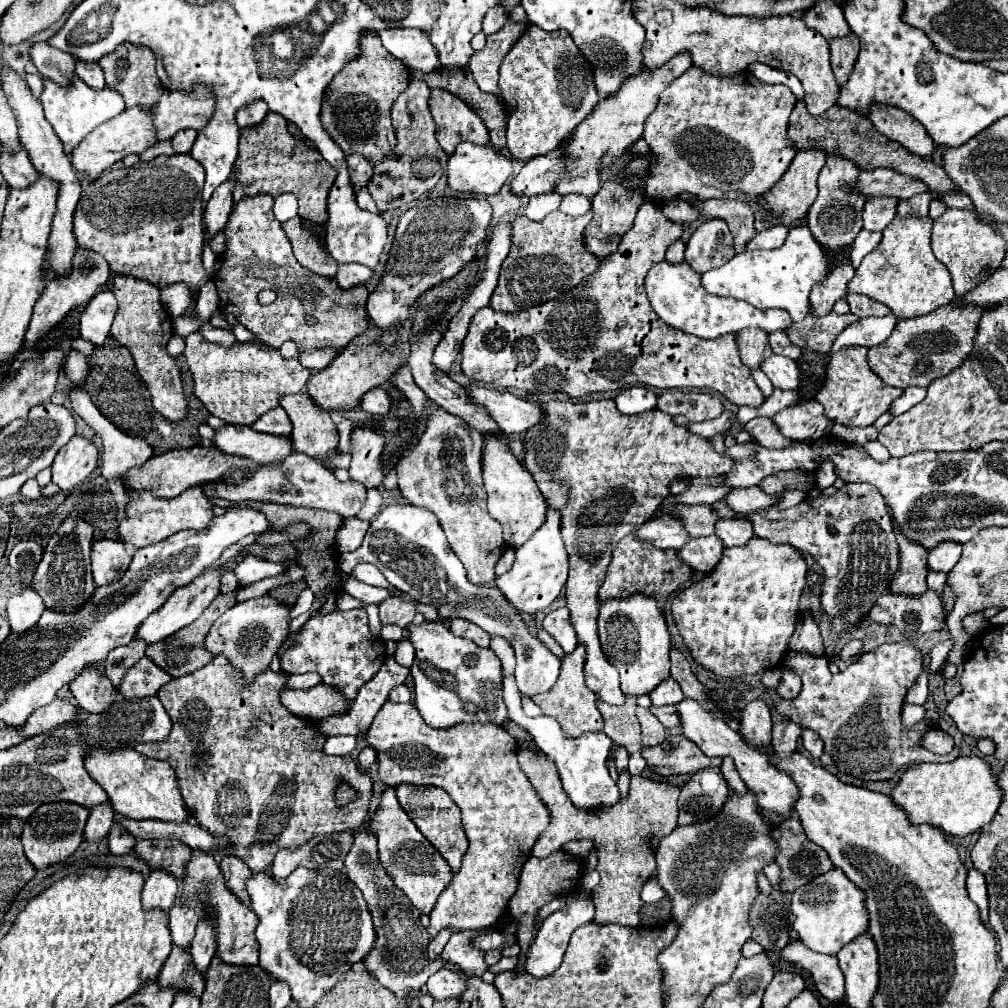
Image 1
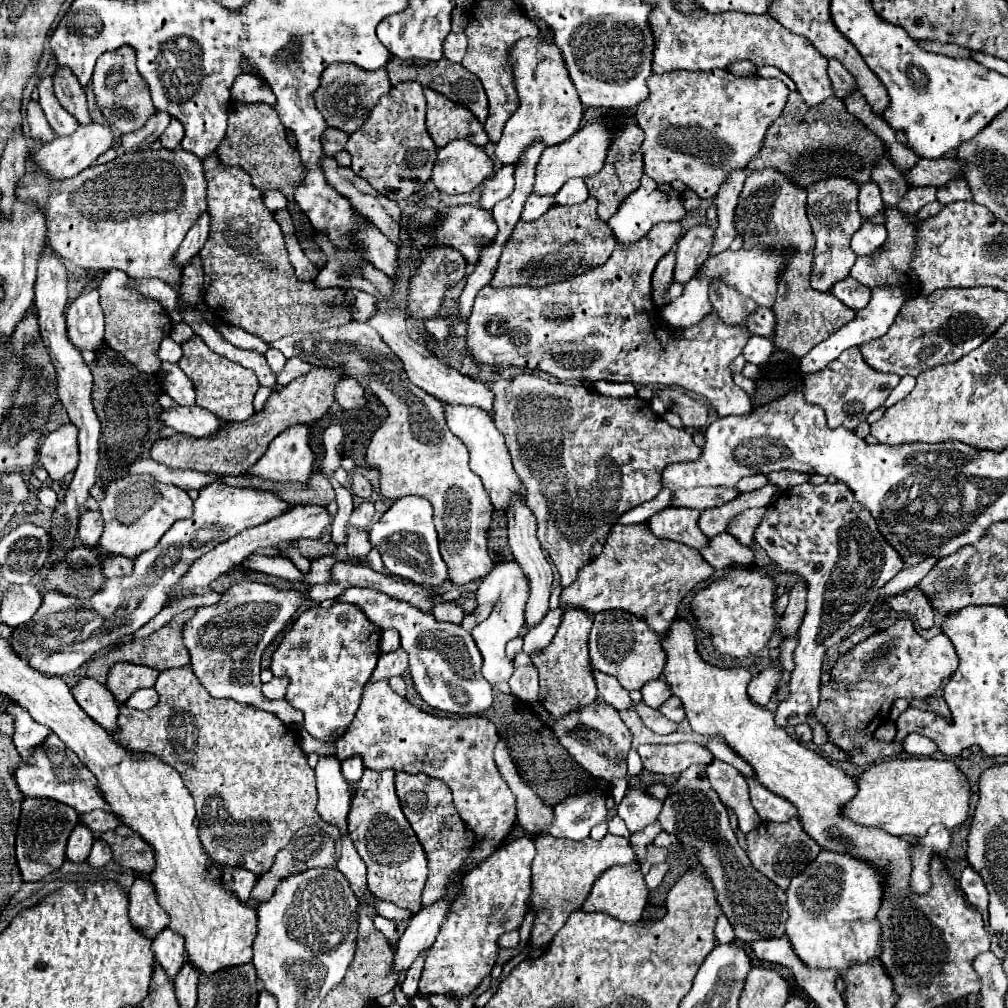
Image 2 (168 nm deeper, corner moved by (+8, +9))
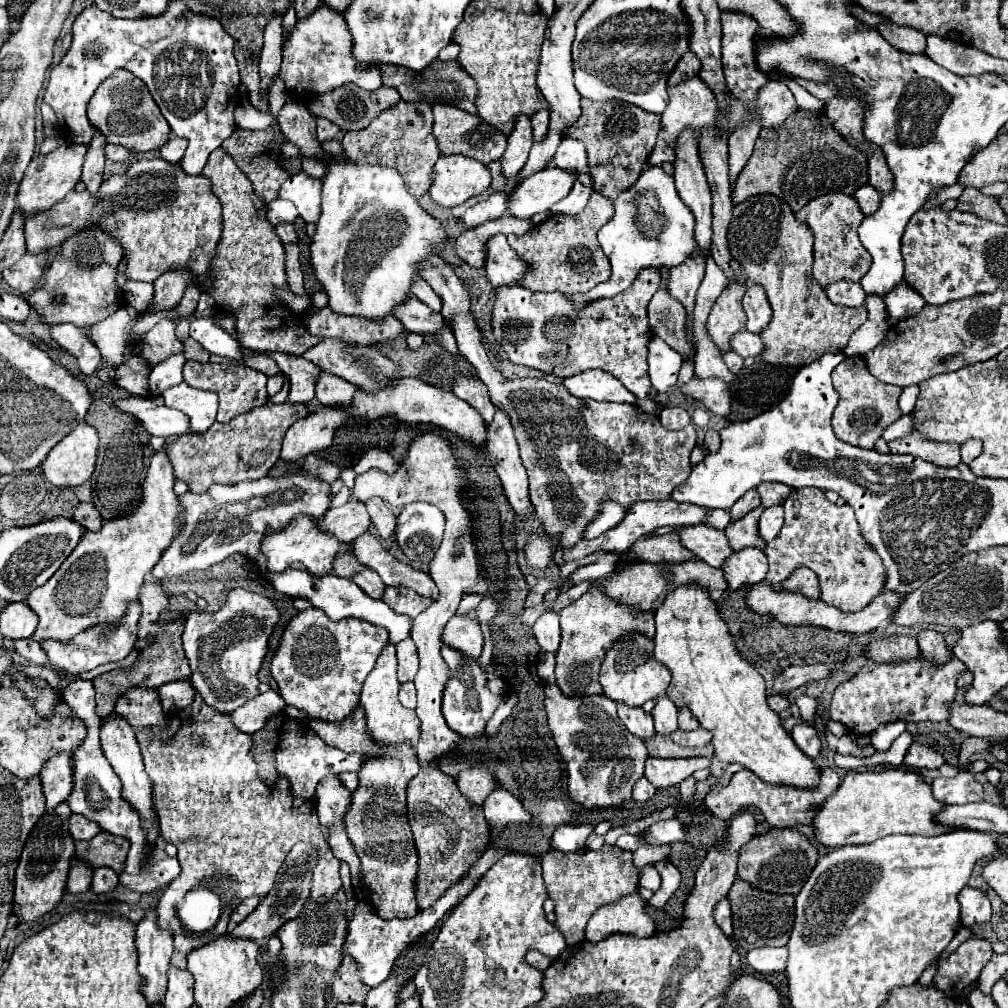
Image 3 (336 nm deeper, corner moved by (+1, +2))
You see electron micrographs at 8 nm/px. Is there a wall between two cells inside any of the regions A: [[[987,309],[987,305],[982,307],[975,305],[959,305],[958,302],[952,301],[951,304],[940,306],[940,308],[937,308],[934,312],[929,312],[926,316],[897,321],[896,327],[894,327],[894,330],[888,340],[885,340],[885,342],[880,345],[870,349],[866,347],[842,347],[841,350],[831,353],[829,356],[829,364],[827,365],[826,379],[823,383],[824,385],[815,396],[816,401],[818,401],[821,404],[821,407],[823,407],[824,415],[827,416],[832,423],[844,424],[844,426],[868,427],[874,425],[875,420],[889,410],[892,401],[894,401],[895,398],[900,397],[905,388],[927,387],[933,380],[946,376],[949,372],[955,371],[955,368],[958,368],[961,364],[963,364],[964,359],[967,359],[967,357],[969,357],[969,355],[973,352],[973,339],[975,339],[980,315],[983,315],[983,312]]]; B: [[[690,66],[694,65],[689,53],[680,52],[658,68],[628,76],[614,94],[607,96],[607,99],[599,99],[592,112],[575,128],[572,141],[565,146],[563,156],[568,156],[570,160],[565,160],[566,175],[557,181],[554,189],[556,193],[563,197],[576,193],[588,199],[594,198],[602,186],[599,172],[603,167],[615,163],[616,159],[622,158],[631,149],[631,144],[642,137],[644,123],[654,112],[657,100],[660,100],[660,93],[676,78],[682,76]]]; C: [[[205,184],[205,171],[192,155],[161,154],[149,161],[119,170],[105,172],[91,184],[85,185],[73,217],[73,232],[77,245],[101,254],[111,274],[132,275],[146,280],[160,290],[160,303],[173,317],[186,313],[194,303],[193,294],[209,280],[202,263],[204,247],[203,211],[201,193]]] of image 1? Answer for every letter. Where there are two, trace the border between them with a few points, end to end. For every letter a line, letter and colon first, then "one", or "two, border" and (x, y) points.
A: two, border (868, 349), (866, 358), (869, 368), (882, 381), (888, 385), (899, 387), (902, 391)
B: one
C: two, border (159, 288), (169, 283), (183, 282), (192, 294)

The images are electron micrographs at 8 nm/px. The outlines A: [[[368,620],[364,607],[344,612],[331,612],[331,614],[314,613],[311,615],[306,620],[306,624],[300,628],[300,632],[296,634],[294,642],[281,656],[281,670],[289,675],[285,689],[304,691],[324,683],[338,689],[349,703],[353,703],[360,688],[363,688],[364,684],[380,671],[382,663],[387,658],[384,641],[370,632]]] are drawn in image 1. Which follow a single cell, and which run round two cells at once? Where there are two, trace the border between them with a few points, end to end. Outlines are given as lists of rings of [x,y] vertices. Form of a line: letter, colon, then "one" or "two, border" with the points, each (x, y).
A: two, border (289, 675), (316, 672), (320, 676), (321, 682)

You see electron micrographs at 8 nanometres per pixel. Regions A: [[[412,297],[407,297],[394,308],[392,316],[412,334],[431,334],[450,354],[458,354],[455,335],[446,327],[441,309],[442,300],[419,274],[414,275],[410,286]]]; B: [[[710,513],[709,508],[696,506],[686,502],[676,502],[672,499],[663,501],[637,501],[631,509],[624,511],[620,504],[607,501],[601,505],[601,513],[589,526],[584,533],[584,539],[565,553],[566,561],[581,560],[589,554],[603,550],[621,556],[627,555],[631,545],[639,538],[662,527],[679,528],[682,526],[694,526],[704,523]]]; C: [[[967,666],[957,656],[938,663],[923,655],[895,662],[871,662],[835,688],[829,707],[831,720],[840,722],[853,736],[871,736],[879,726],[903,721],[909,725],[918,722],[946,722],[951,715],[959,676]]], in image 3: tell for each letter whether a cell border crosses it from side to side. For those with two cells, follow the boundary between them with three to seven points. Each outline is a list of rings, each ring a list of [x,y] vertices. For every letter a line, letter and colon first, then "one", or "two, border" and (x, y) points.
A: two, border (413, 296), (418, 297), (440, 313)
B: two, border (626, 511), (617, 525), (593, 539), (584, 539)
C: one

